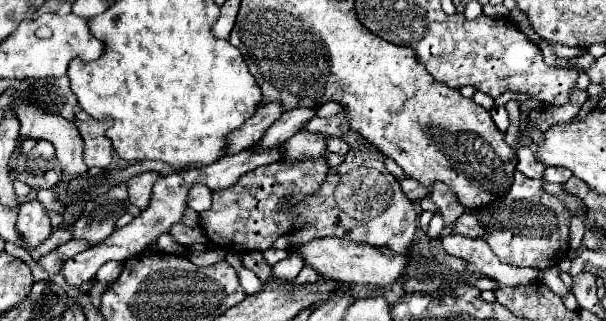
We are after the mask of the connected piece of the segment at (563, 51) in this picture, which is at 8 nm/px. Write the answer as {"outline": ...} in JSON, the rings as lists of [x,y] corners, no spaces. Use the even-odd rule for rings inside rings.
{"outline":[[[546,40],[546,44],[552,48],[552,52],[556,54],[556,56],[560,56],[560,58],[578,58],[578,56],[582,56],[582,48],[568,48],[568,46],[560,46],[560,44],[550,44],[548,40]]]}

